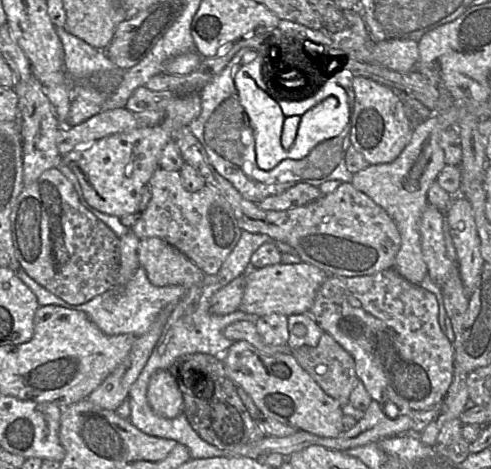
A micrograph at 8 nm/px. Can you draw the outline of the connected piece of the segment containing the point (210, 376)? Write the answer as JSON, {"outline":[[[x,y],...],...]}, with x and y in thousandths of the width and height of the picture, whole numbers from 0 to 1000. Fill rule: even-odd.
{"outline":[[[411,753],[379,755],[365,761],[340,791],[358,808],[371,838],[371,883],[391,915],[424,947],[460,959],[530,940],[542,930],[493,859],[450,763]]]}

